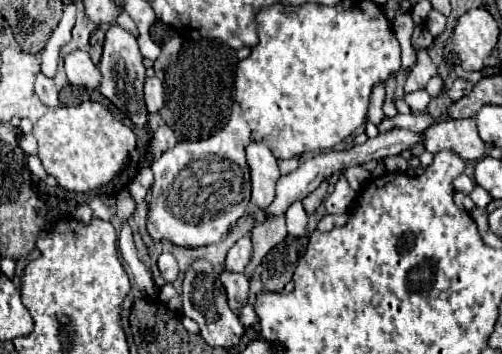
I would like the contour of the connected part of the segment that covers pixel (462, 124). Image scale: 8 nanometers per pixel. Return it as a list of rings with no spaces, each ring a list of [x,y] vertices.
[[[446,119],[430,125],[420,133],[422,145],[430,153],[442,149],[456,151],[464,161],[476,161],[484,155],[486,145],[478,135],[474,119]]]

